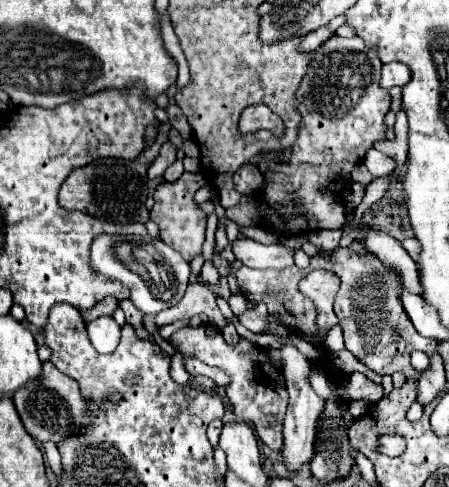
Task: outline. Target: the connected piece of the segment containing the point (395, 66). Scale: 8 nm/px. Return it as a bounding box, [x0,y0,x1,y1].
[380,62,410,88]

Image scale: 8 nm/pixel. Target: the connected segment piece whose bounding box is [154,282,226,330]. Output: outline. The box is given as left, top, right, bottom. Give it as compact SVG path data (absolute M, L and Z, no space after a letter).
M192 282L186 288L184 298L176 306L156 314L154 324L164 326L164 324L172 324L176 320L190 320L194 314L206 314L210 326L214 326L218 330L222 330L226 326L226 318L222 316L220 308L216 304L216 296L202 282Z

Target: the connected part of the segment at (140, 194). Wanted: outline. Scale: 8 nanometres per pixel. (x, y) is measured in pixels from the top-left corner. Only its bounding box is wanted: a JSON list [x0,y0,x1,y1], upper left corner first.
[58,130,166,224]

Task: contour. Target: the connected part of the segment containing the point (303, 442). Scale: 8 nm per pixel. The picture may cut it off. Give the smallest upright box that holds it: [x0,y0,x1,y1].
[282,346,326,470]

